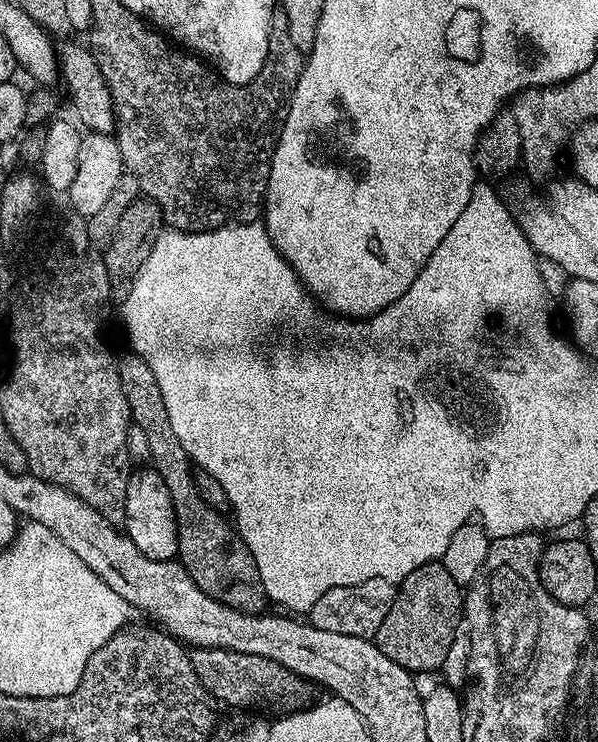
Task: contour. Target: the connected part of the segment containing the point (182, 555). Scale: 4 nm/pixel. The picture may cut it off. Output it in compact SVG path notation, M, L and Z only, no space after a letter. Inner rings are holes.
M121 355L118 360L120 381L130 406L133 425L146 434L146 442L152 451L151 467L162 478L162 482L166 482L166 490L170 490L170 502L176 515L176 550L180 564L210 598L239 612L263 613L270 601L266 586L262 586L262 574L258 574L254 554L250 554L239 531L224 521L225 515L211 508L202 498L196 485L192 460L186 454L182 442L178 442L174 426L170 426L166 401L162 398L162 390L158 390L158 378L154 378L154 370L150 370L143 356L127 355Z

